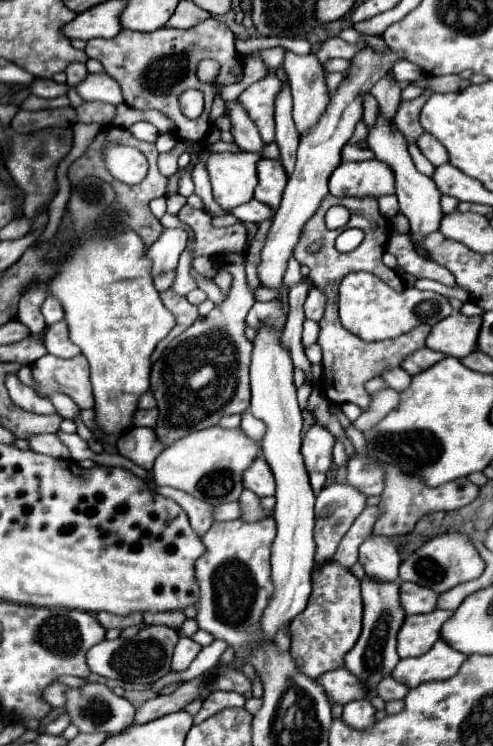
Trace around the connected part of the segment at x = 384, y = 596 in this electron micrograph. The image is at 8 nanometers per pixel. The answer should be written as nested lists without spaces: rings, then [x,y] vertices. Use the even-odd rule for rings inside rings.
[[[368,575],[362,579],[362,599],[364,599],[364,629],[354,645],[354,649],[346,655],[346,669],[358,675],[370,689],[370,697],[376,695],[376,687],[380,679],[396,667],[400,661],[396,653],[396,637],[398,627],[402,627],[402,619],[406,619],[406,611],[402,611],[402,605],[398,603],[398,583],[382,583],[376,579],[370,579]]]

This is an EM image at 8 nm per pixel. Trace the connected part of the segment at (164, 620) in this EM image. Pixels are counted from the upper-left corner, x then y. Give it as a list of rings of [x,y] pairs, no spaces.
[[[162,611],[162,613],[144,613],[144,621],[148,625],[154,625],[154,623],[160,623],[160,625],[168,625],[172,629],[180,627],[182,621],[186,619],[186,615],[182,611]]]

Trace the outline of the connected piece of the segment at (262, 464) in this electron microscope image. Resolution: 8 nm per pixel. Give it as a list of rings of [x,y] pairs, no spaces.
[[[254,459],[254,463],[244,471],[244,487],[254,491],[258,497],[274,495],[274,475],[266,459]]]

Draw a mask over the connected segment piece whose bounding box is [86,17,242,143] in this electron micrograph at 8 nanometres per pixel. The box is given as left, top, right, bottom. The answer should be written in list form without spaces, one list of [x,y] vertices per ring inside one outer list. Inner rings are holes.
[[[206,19],[192,29],[170,29],[162,27],[152,33],[138,33],[130,29],[122,29],[114,39],[90,39],[86,45],[86,55],[98,59],[106,73],[112,75],[120,87],[122,87],[122,97],[124,103],[132,109],[138,111],[148,111],[156,109],[162,111],[168,119],[174,121],[174,133],[178,139],[184,141],[194,141],[200,143],[206,139],[204,131],[210,129],[210,107],[214,99],[214,89],[210,83],[202,83],[196,77],[196,67],[202,59],[214,59],[220,65],[216,81],[220,85],[234,83],[234,79],[242,79],[238,71],[238,61],[236,61],[236,49],[234,49],[234,35],[232,31],[216,21],[216,19]],[[186,89],[200,89],[206,99],[204,113],[198,119],[188,119],[180,111],[178,97]]]

